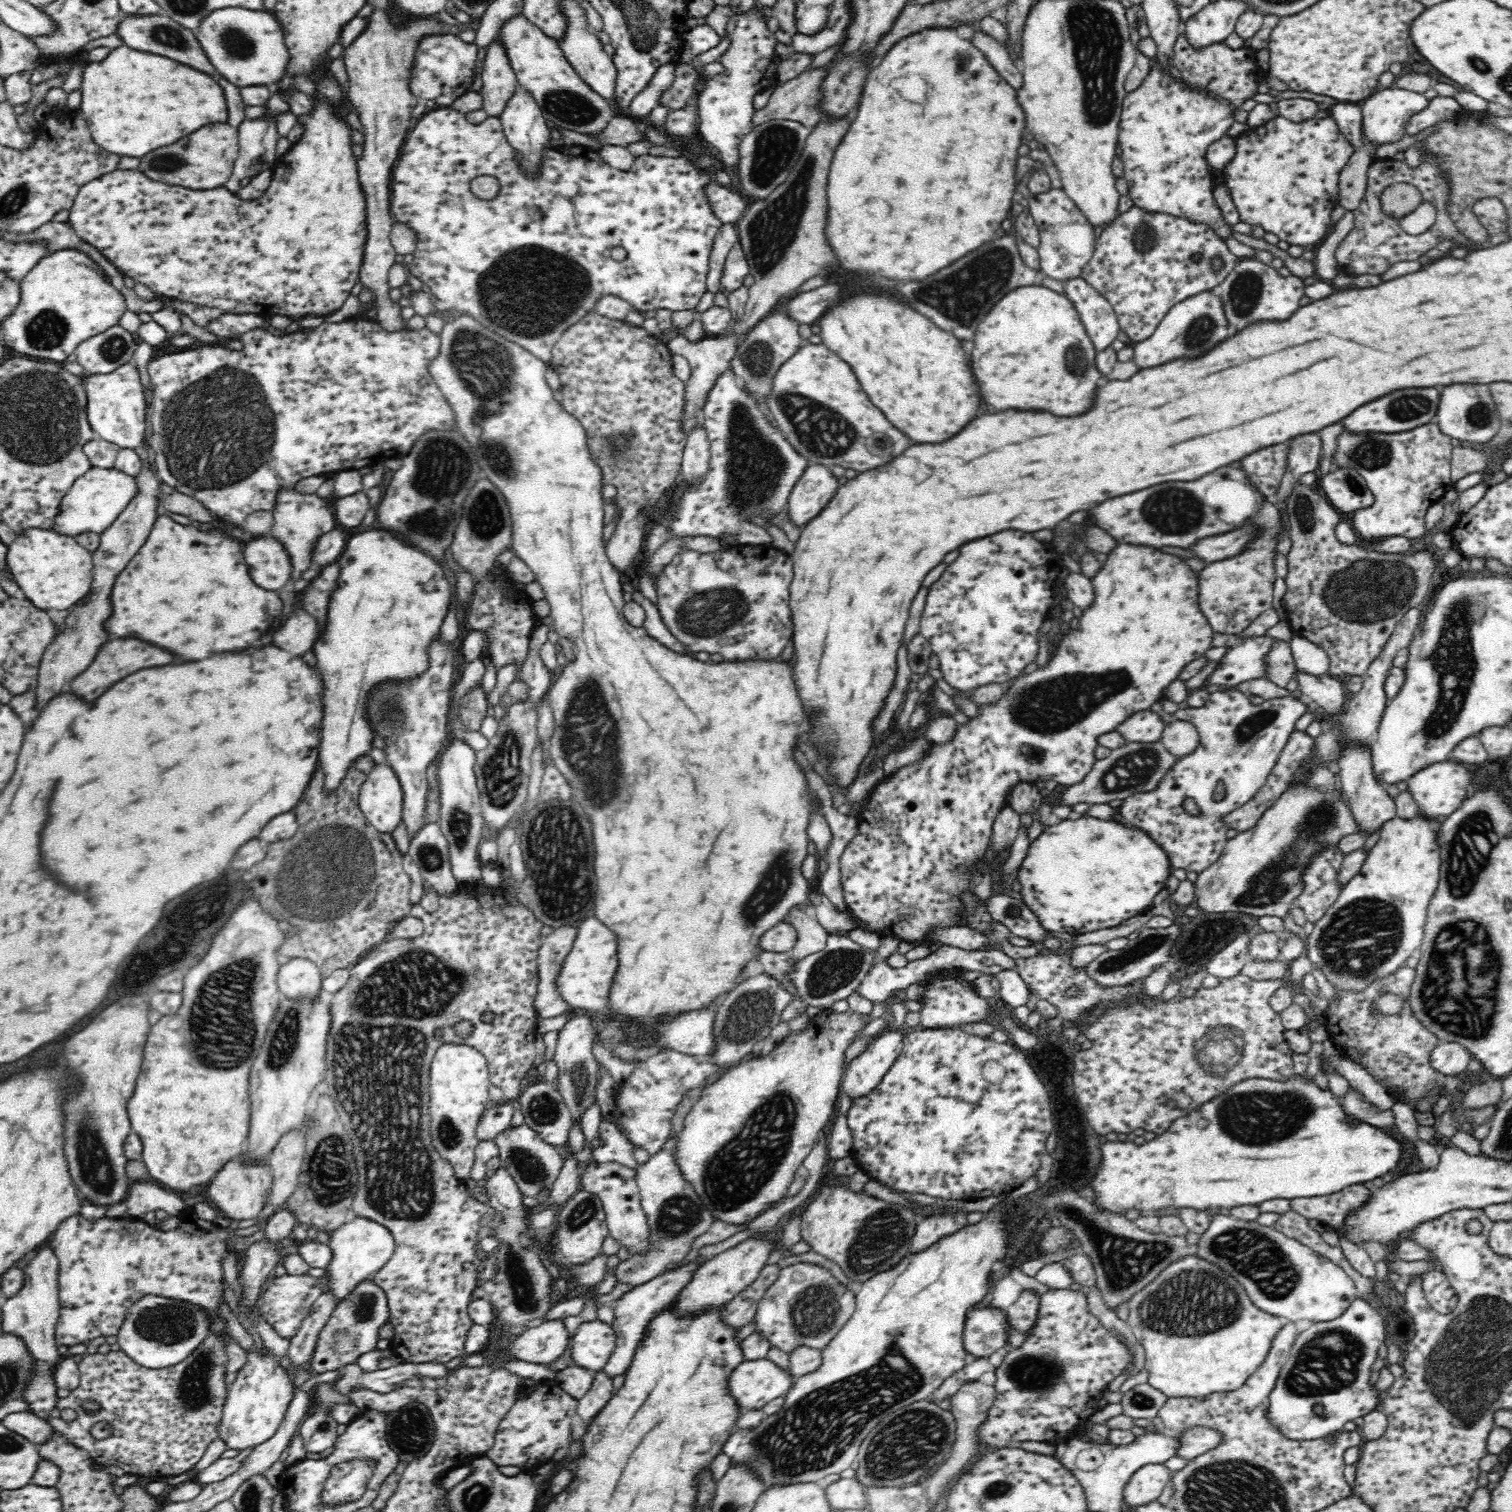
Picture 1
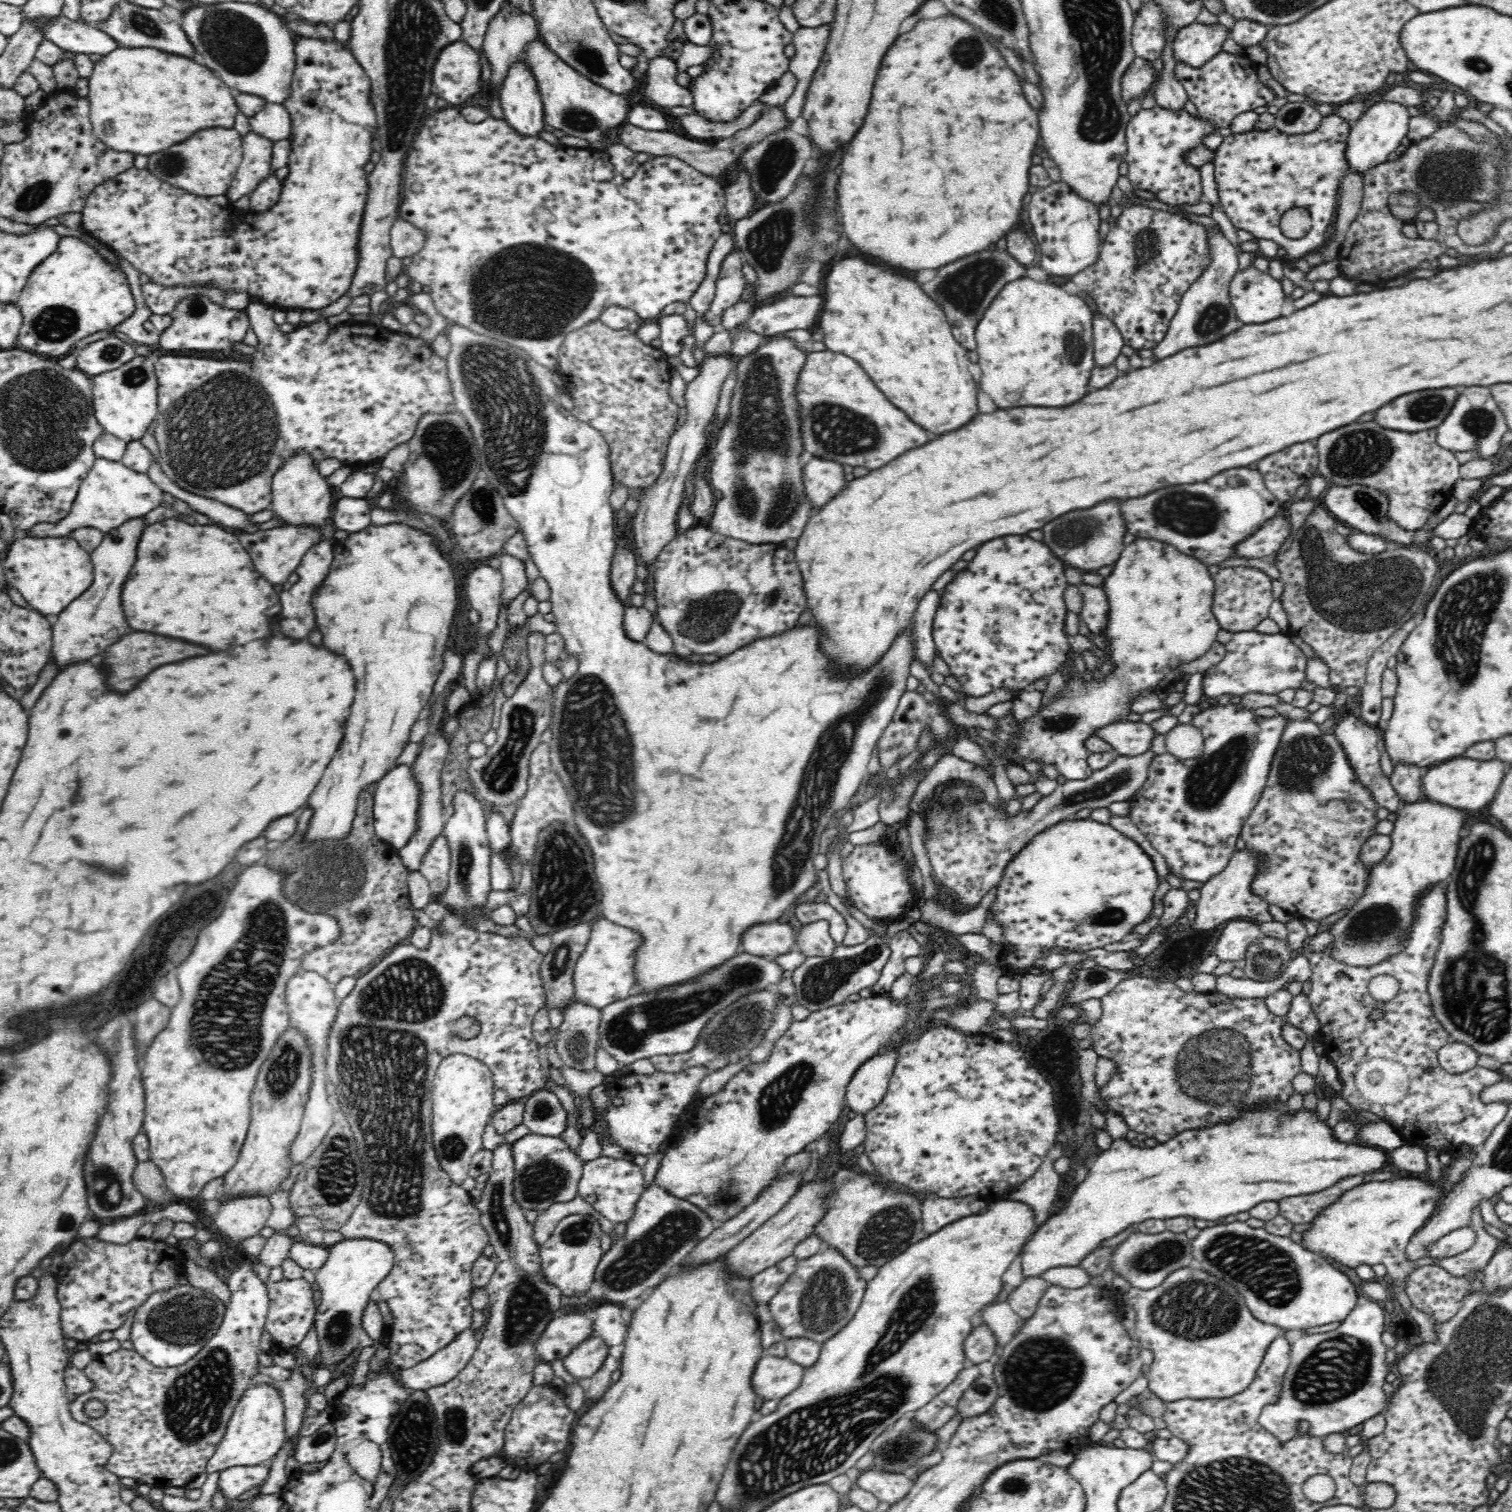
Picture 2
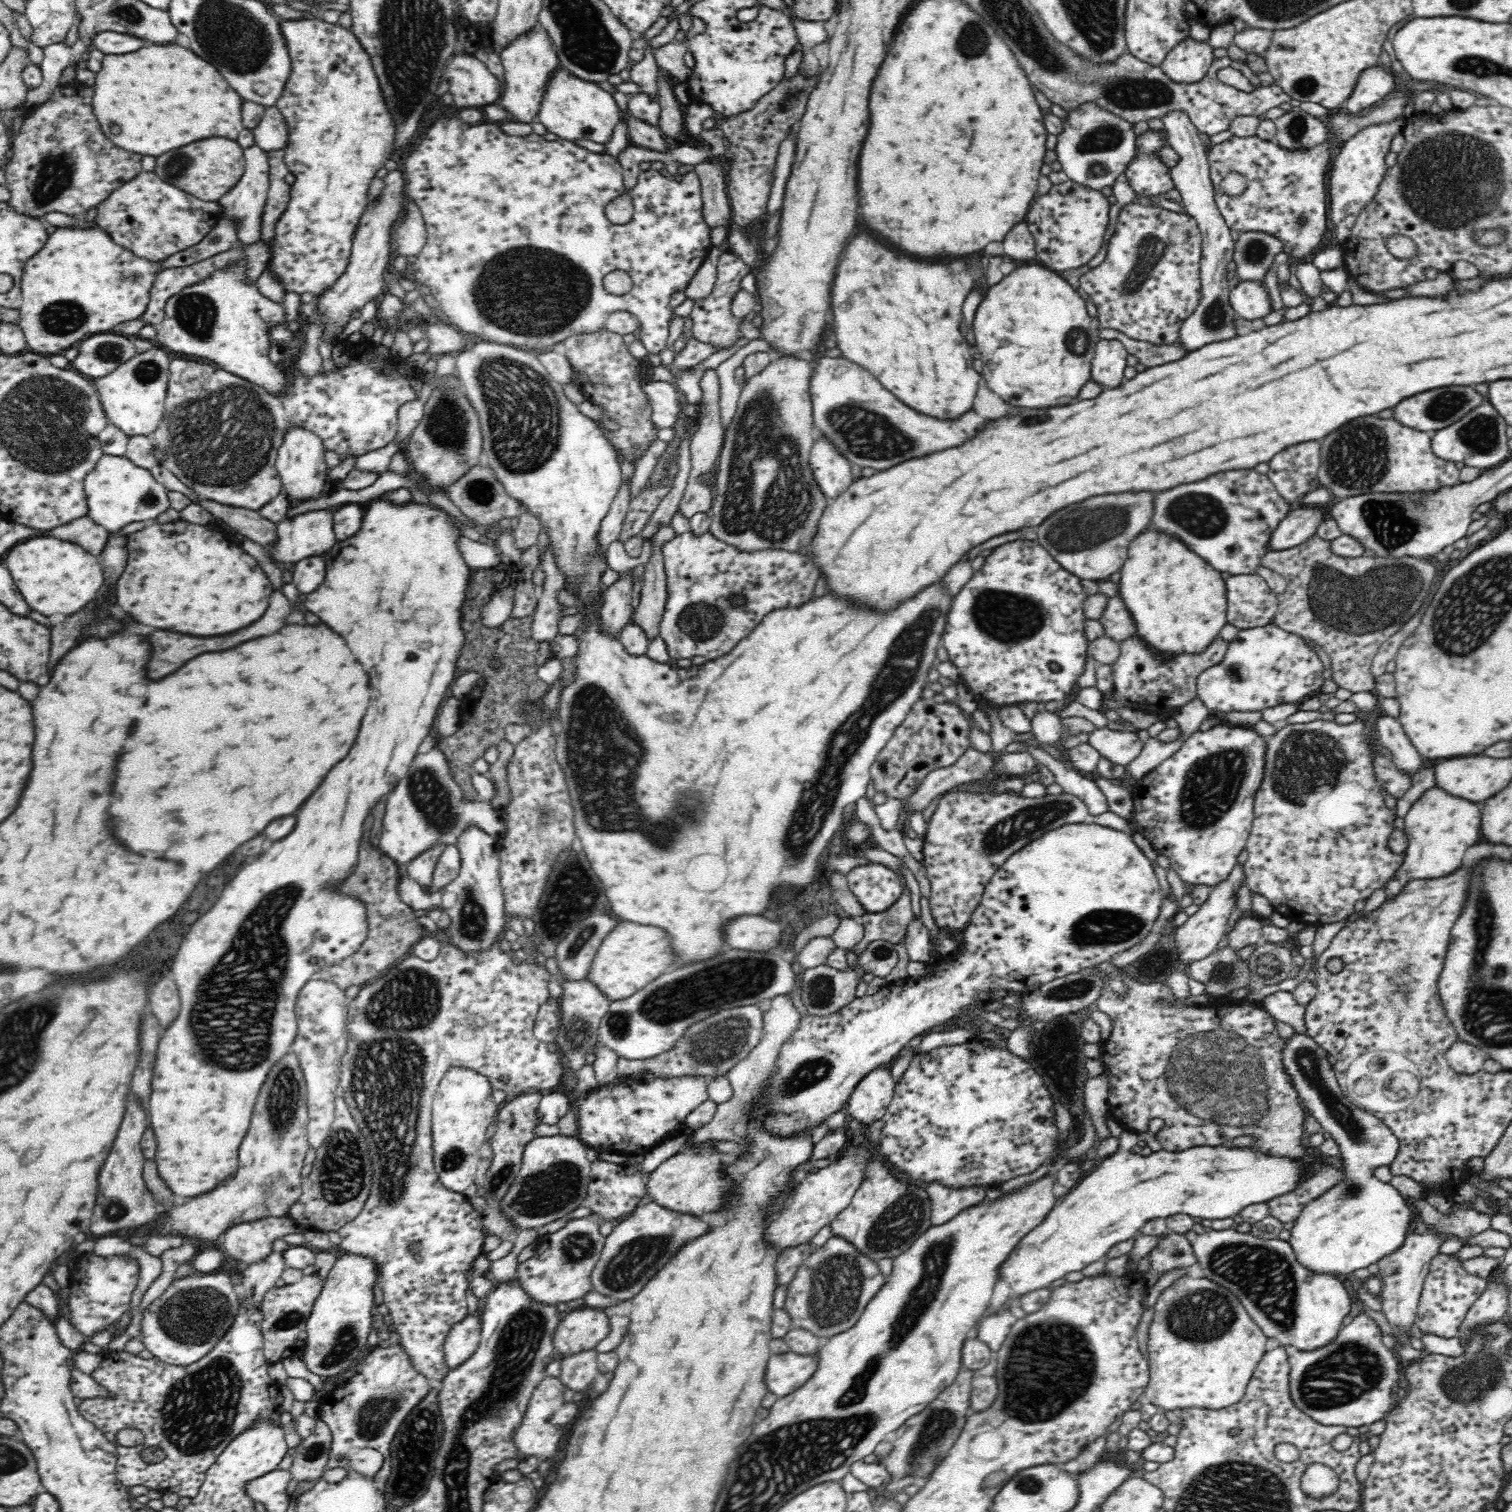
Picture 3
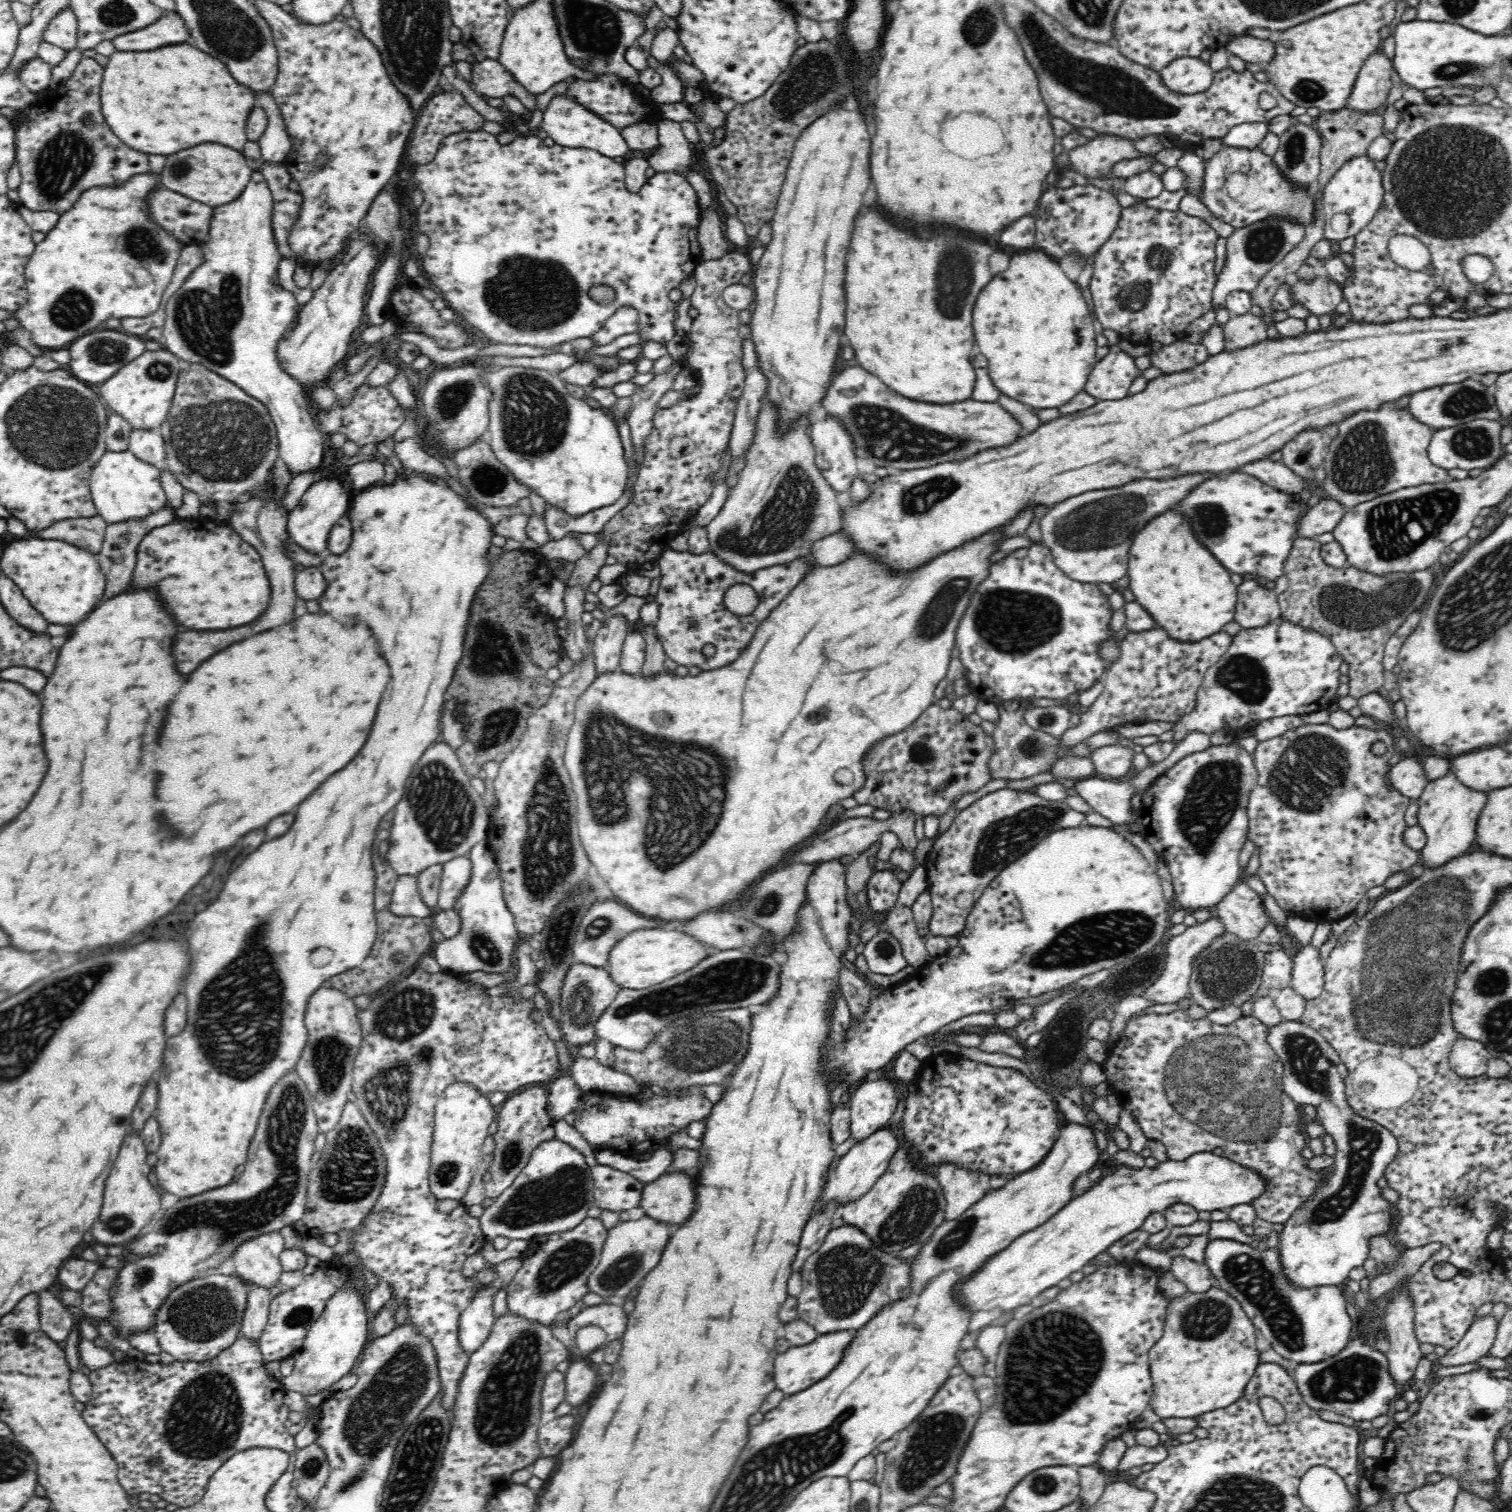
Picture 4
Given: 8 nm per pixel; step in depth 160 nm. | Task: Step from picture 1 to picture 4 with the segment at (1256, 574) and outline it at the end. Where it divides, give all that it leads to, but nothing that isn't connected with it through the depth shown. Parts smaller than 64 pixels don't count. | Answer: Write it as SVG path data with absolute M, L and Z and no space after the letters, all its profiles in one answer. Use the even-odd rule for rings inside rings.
M1245 577L1237 588L1235 621L1243 628L1261 628L1277 620L1282 612L1276 592L1260 579Z

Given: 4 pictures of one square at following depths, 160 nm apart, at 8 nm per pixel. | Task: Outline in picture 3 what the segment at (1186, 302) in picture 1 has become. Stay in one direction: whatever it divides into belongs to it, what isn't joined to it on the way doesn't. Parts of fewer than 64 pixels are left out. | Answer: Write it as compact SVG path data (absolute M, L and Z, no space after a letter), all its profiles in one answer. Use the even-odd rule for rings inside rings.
M1173 112L1163 118L1166 126L1167 140L1179 155L1179 162L1170 168L1170 177L1174 187L1182 195L1184 211L1197 220L1202 233L1202 298L1196 310L1182 324L1179 330L1179 340L1184 348L1190 351L1198 350L1203 346L1230 340L1234 333L1234 318L1236 311L1228 300L1228 264L1233 260L1235 241L1230 237L1231 228L1226 224L1218 205L1215 202L1213 182L1210 178L1210 164L1207 158L1206 145L1200 140L1199 133L1184 112Z

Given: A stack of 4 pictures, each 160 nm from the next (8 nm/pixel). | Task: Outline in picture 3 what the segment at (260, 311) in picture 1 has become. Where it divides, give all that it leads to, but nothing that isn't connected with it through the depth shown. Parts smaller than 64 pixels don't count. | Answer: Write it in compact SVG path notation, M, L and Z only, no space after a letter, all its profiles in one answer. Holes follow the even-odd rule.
M274 15L290 55L290 74L275 106L288 125L284 164L295 176L295 182L291 185L290 203L275 226L275 243L269 263L284 282L287 292L311 292L318 297L348 267L356 229L370 204L370 183L380 169L391 164L398 126L386 106L370 55L351 29L325 19L286 20ZM144 172L118 188L97 206L95 222L116 244L150 261L164 261L168 256L198 244L221 217L218 203L202 200L162 182L156 174Z

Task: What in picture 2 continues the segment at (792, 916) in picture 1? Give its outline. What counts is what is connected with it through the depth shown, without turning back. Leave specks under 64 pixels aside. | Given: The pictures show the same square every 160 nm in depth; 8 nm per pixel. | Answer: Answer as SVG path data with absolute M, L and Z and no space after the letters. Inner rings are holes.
M826 920L804 925L797 936L796 948L802 951L802 954L806 954L807 957L830 956L838 944L828 933L829 926L830 923Z

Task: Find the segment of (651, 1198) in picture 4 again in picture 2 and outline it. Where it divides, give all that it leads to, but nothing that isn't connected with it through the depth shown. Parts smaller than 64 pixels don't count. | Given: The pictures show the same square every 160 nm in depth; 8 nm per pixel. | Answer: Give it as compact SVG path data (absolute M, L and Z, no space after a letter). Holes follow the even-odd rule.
M1072 818L1034 836L1006 864L995 888L996 893L992 904L988 906L988 913L1002 928L1004 936L998 966L1003 974L1010 971L1022 977L1038 967L1036 960L1050 954L1083 953L1108 948L1112 942L1131 938L1136 926L1152 916L1158 874L1150 856L1122 832L1091 818ZM873 993L871 996L862 997L858 1001L848 1000L845 1003L837 1004L818 1012L810 1012L810 1016L804 1018L804 1020L795 1020L790 1025L790 1028L776 1041L771 1055L765 1063L752 1063L751 1066L749 1063L744 1063L742 1069L726 1083L726 1088L722 1092L716 1094L716 1096L705 1098L702 1106L700 1106L700 1110L694 1112L688 1132L680 1138L678 1144L673 1144L673 1148L668 1148L664 1153L653 1180L654 1185L662 1187L664 1191L678 1199L695 1204L711 1218L726 1221L728 1218L736 1216L738 1212L742 1212L742 1208L752 1204L768 1184L774 1182L774 1178L779 1176L778 1168L782 1166L788 1156L807 1150L811 1145L815 1144L818 1138L827 1134L828 1130L840 1118L840 1114L842 1114L846 1106L845 1098L848 1083L852 1080L854 1074L857 1073L858 1068L873 1056L879 1055L884 1049L890 1048L893 1036L896 1034L904 1036L899 1031L902 1029L905 1032L904 1028L906 1029L908 1023L912 1022L913 1019L918 1020L918 1017L914 1017L914 1012L906 1001L896 1003L894 998L890 996L890 993Z

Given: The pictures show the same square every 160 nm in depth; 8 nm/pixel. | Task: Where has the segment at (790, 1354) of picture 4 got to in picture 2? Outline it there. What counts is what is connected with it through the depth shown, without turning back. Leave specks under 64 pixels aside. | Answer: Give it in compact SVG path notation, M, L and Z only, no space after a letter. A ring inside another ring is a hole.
M764 1354L754 1370L752 1384L756 1394L765 1398L766 1401L775 1399L779 1402L798 1388L804 1372L804 1367L787 1356L780 1358Z

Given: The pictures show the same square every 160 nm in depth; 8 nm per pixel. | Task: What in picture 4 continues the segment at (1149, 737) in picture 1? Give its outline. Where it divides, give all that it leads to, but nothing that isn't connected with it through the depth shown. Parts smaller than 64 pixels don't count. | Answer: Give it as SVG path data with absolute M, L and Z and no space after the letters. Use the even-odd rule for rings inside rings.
M1104 746L1092 752L1094 776L1104 779L1123 780L1132 772L1133 750L1118 746Z

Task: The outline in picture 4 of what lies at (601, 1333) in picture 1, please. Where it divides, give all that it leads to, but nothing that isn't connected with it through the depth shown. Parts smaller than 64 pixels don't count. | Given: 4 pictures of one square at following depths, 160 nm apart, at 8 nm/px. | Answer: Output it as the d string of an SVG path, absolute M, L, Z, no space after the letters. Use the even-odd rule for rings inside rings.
M587 1360L574 1362L565 1373L565 1401L578 1408L596 1390L598 1380L594 1365L590 1367Z

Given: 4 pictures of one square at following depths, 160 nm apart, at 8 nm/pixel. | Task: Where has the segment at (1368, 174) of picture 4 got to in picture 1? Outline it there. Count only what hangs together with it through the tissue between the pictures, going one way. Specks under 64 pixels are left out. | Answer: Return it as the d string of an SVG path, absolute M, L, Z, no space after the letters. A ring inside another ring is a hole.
M1398 87L1376 92L1364 99L1360 102L1364 145L1371 144L1378 150L1378 146L1382 146L1382 144L1394 144L1394 142L1404 140L1407 136L1405 129L1409 120L1414 114L1426 108L1428 103L1429 100L1423 94L1402 90Z

